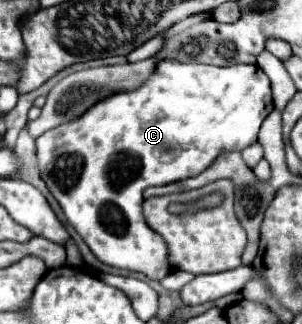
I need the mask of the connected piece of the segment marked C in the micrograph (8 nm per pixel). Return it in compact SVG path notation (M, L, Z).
M161 61L159 69L147 79L147 83L143 87L139 87L137 91L129 91L129 93L117 93L113 97L107 97L107 101L99 101L97 105L91 107L91 111L83 113L77 121L65 123L61 125L61 129L53 129L43 133L37 139L37 159L39 159L39 171L43 181L47 183L51 195L59 201L69 225L83 237L83 241L87 243L87 247L93 251L93 255L113 267L121 267L121 269L131 269L131 271L139 271L145 273L149 279L163 279L171 269L167 263L167 245L161 239L161 235L157 235L155 231L147 229L147 223L142 212L143 189L153 187L153 185L169 185L175 181L183 181L189 177L195 177L199 173L203 173L203 169L207 169L209 165L213 165L213 161L223 155L223 153L233 153L233 151L241 151L247 145L251 145L257 139L259 127L263 123L263 119L273 111L273 101L271 101L271 83L267 81L267 75L263 73L263 69L259 69L257 65L229 65L229 67L215 67L215 65L199 65L199 63L177 63L177 61Z

